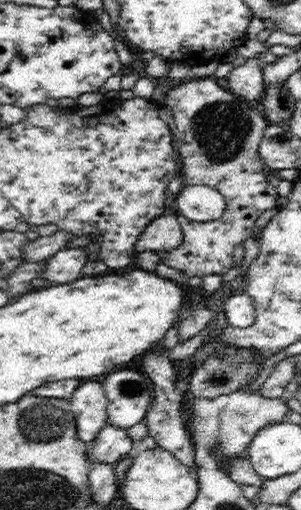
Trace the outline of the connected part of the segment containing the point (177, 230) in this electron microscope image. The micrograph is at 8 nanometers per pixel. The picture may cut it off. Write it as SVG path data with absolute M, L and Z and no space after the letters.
M162 215L153 219L135 243L137 252L171 250L181 242L181 226L177 215Z

